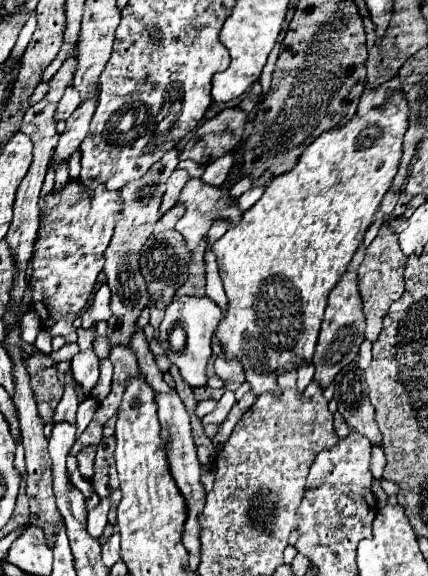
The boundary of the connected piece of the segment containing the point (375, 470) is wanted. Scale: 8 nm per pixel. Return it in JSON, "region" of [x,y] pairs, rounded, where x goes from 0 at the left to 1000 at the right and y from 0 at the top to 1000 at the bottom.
{"region":[[[876,773],[876,776],[871,776],[871,793],[867,793],[867,821],[871,821],[871,828],[876,828],[876,832],[890,832],[895,811],[900,811],[900,790],[895,790],[895,776]]]}

